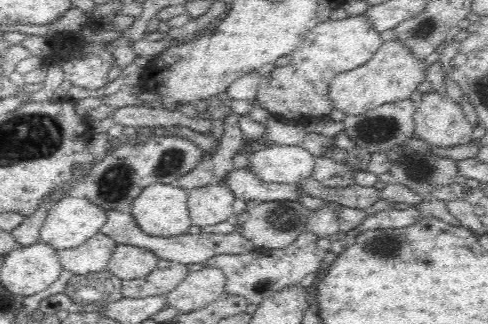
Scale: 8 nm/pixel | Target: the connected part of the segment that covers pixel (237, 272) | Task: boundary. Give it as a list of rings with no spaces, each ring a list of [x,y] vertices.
[[[308,230],[283,249],[255,248],[244,254],[221,254],[210,258],[205,266],[220,267],[226,275],[225,292],[246,298],[250,304],[260,305],[271,294],[284,287],[298,284],[310,272],[317,272],[325,251],[317,245],[318,237]]]

